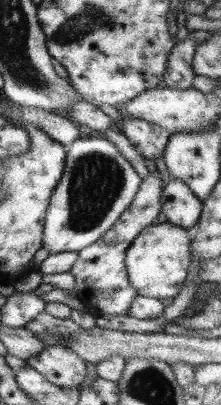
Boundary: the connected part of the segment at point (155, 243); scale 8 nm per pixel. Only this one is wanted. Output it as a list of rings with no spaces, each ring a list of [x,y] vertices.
[[[167,221],[144,227],[124,251],[124,266],[128,282],[136,295],[156,300],[175,297],[187,277],[191,232]]]

